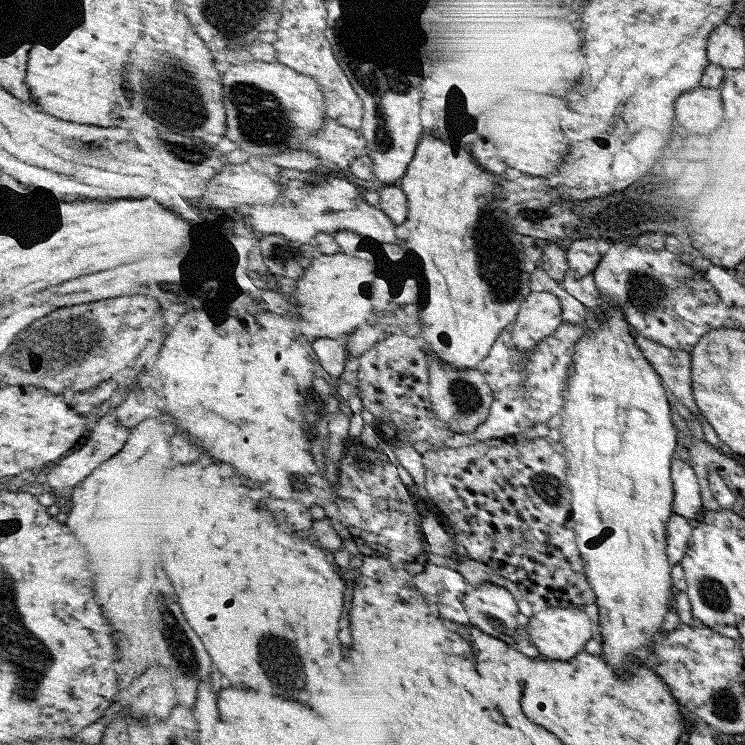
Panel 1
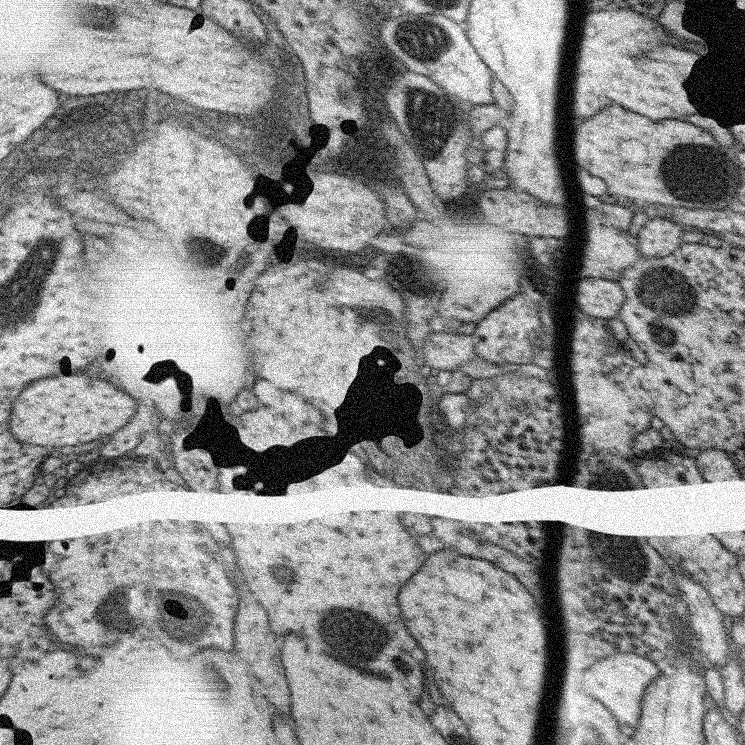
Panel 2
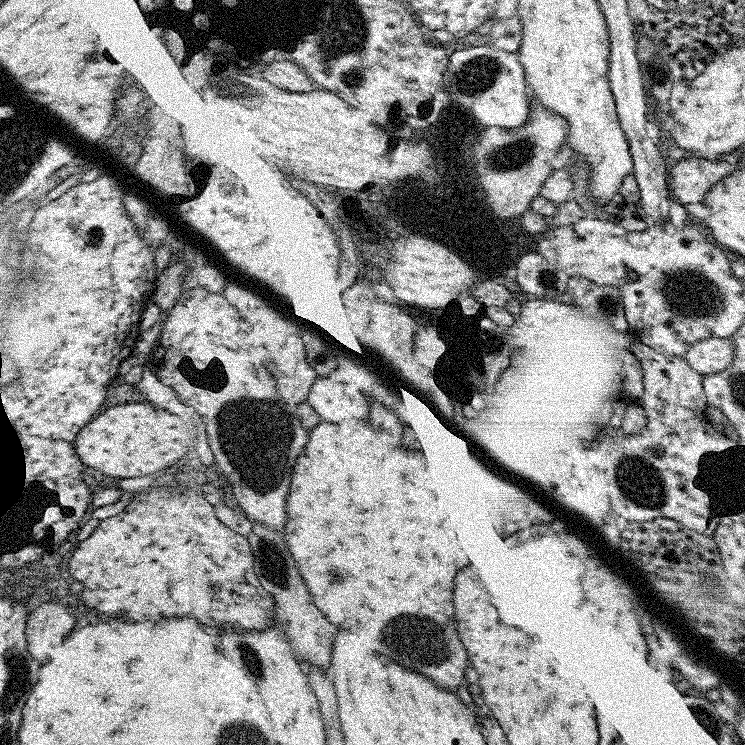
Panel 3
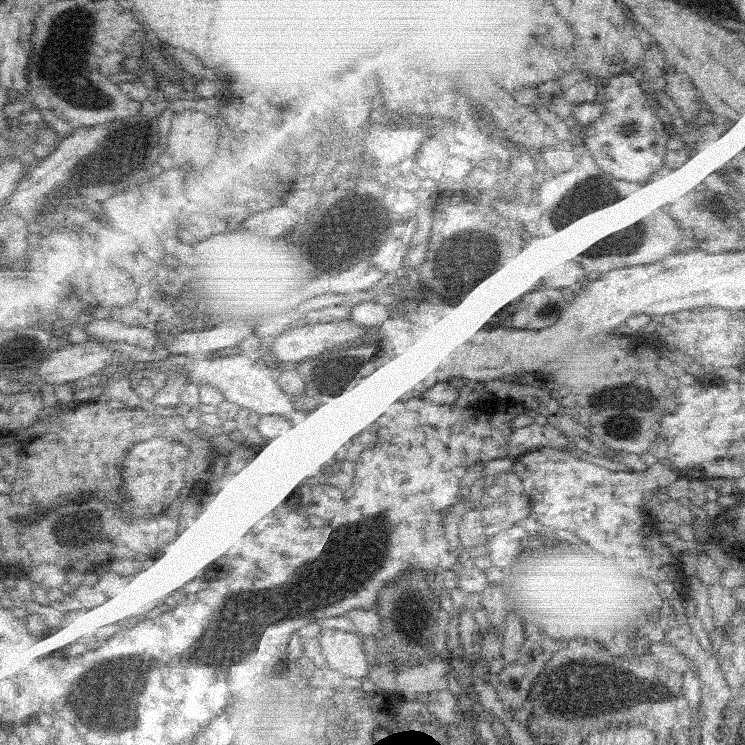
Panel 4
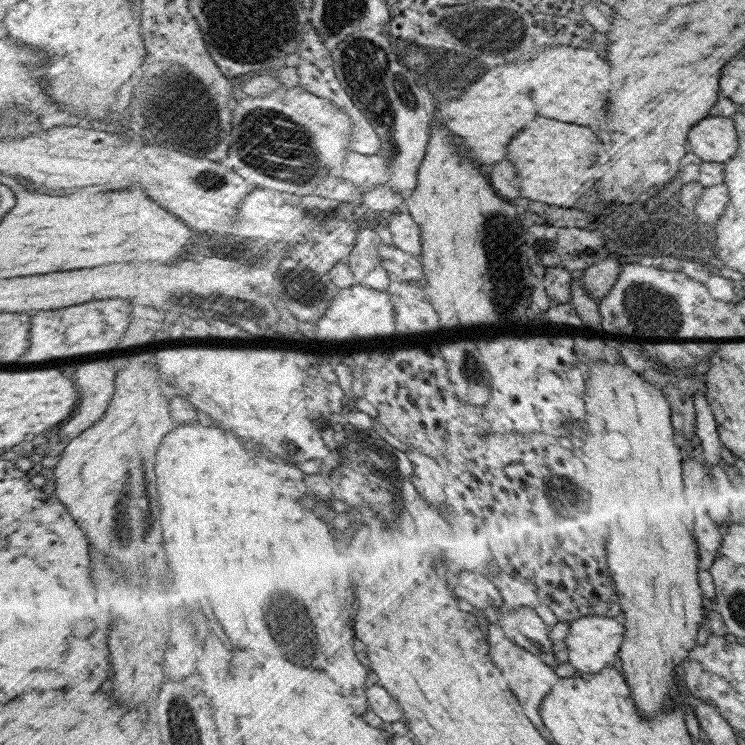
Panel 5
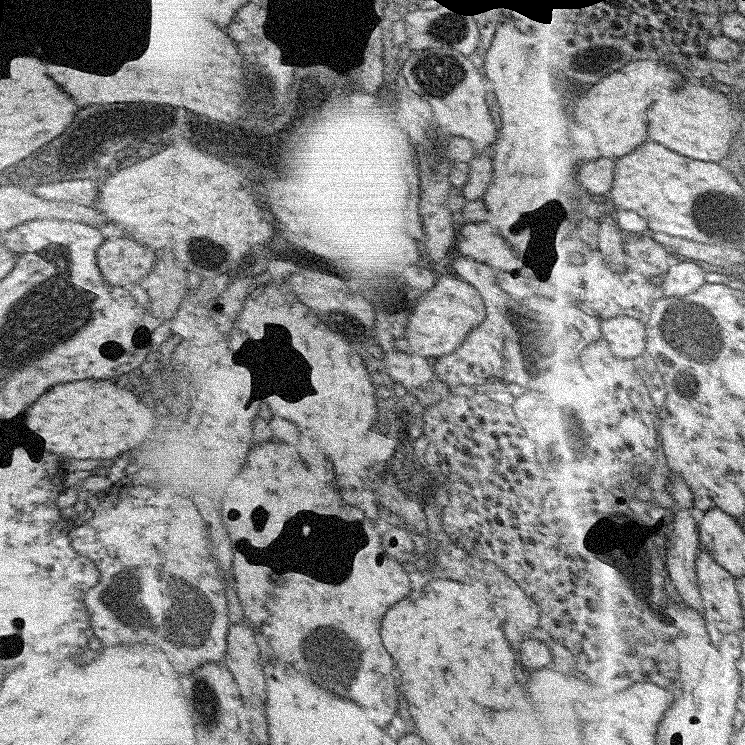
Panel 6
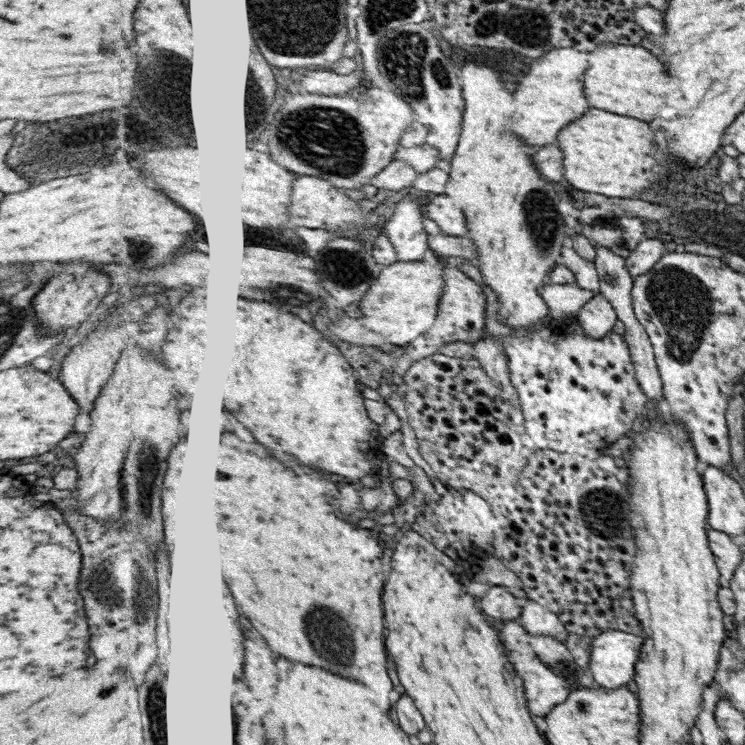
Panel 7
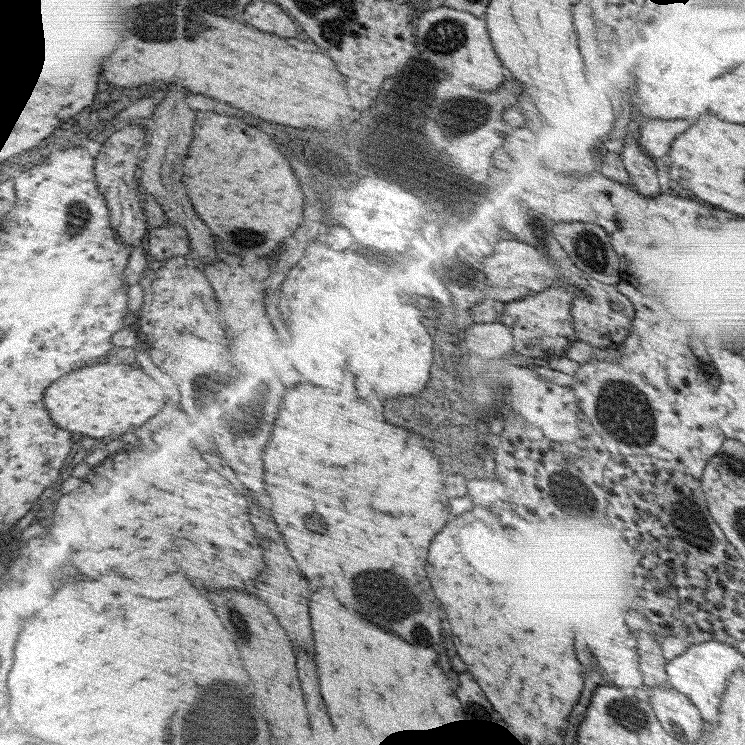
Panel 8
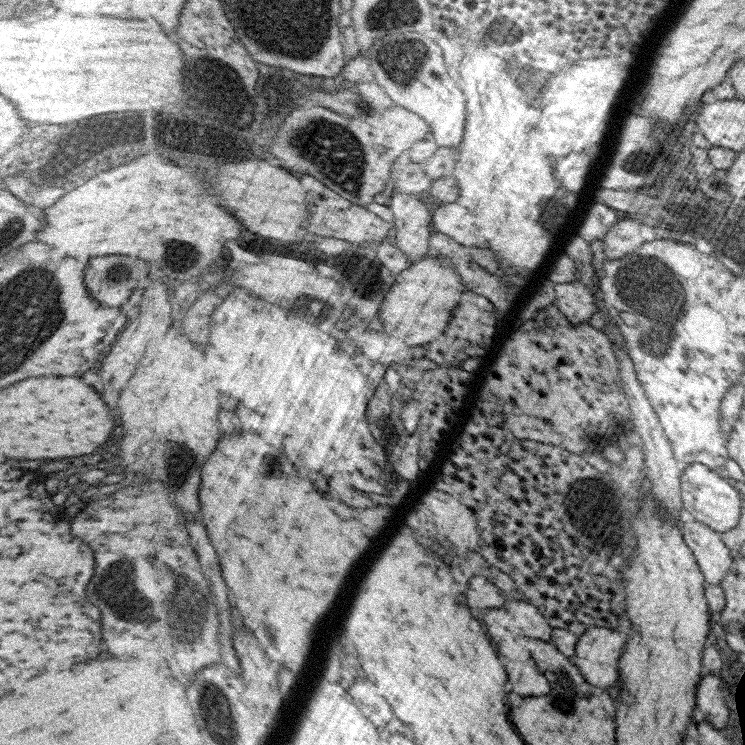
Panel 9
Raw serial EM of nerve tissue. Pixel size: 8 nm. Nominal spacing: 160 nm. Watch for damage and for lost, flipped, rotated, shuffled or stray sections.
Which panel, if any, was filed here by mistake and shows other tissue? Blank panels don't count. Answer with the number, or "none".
4

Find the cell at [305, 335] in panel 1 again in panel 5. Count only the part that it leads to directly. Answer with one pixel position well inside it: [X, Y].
[359, 330]

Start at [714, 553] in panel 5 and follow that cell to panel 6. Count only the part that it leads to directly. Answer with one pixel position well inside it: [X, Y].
[725, 610]

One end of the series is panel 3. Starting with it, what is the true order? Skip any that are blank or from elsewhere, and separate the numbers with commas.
3, 8, 2, 6, 9, 7, 5, 1

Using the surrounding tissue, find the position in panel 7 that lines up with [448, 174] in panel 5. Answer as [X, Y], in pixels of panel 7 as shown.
[477, 159]

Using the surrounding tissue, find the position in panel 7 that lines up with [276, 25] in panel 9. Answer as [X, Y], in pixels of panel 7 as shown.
[296, 21]

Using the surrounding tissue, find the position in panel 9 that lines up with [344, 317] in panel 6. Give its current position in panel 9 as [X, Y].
[338, 306]

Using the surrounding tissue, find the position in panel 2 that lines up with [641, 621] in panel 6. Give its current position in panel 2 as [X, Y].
[596, 588]

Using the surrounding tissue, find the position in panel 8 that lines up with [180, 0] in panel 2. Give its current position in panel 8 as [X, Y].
[211, 5]

